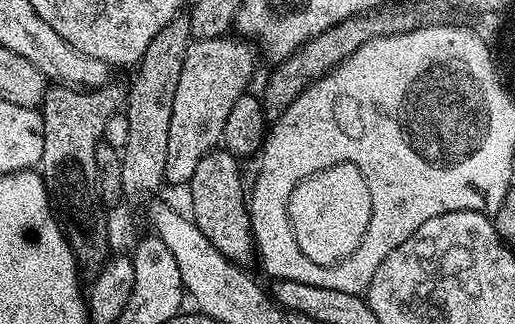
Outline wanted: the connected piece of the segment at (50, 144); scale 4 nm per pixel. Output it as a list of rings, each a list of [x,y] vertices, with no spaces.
[[[55,83],[48,88],[43,97],[41,112],[45,140],[37,169],[42,176],[43,186],[49,190],[51,204],[59,224],[63,227],[63,234],[69,243],[71,254],[74,255],[78,268],[87,275],[98,273],[109,256],[109,250],[107,250],[108,214],[103,213],[102,207],[99,206],[101,194],[97,181],[97,165],[93,163],[93,155],[97,151],[97,143],[103,140],[105,123],[109,123],[111,116],[124,108],[126,100],[127,89],[114,83],[101,85],[97,89],[77,89]]]

